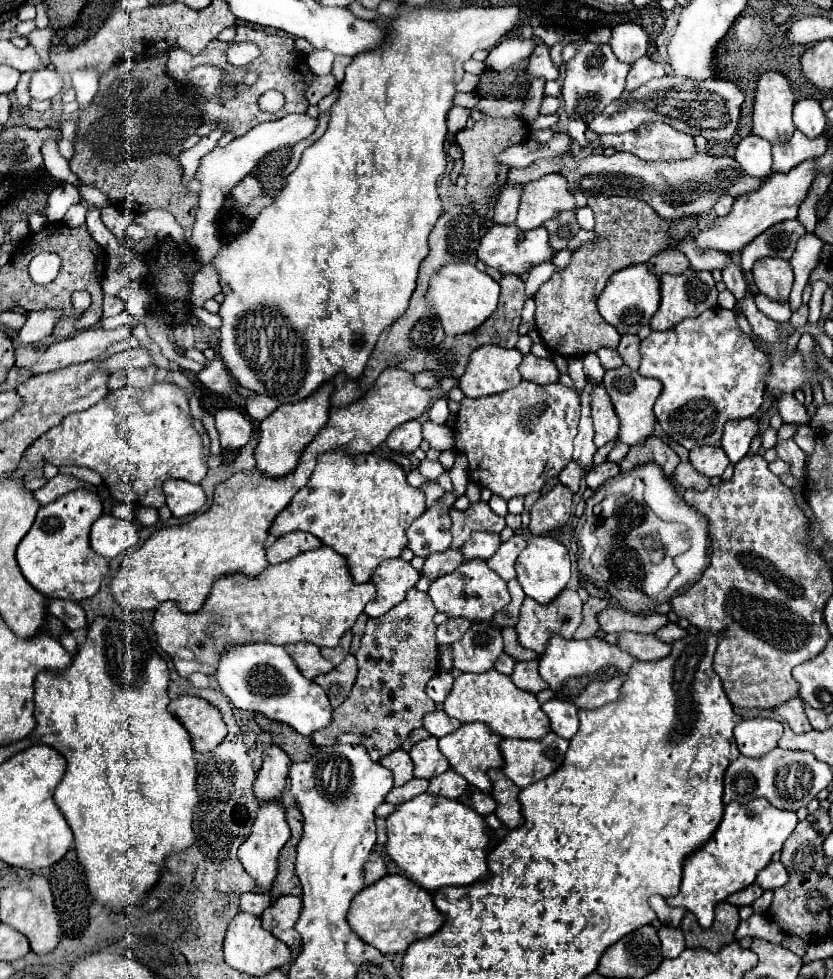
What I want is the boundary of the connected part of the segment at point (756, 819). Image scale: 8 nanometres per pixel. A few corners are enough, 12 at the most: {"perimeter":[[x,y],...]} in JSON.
{"perimeter":[[766,799],[728,803],[668,905],[702,927],[752,885],[796,825]]}

